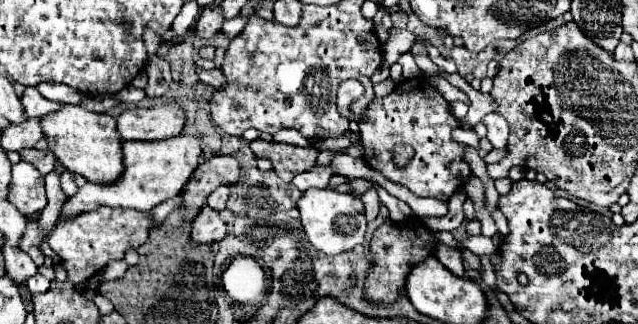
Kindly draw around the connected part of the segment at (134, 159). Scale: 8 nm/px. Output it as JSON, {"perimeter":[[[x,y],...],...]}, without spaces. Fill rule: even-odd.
{"perimeter":[[[172,137],[164,141],[124,141],[122,143],[122,161],[124,161],[124,171],[122,175],[112,181],[110,185],[106,183],[86,183],[84,187],[78,189],[78,193],[70,199],[66,199],[62,213],[64,217],[74,217],[78,213],[96,209],[100,205],[108,207],[128,207],[136,211],[150,211],[158,203],[176,197],[182,187],[188,183],[190,175],[200,163],[202,147],[198,139],[194,137]]]}

